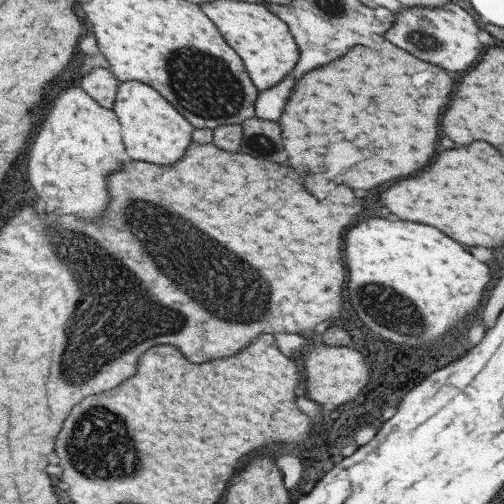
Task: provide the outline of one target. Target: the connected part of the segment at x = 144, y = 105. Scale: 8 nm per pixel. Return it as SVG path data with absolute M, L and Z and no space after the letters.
M139 80L119 81L113 111L119 118L126 152L134 161L174 164L192 142L194 126L154 87Z

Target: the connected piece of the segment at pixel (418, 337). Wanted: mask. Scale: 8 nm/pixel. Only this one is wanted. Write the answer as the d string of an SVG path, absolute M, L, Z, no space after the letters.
M364 218L346 232L344 260L348 266L348 296L360 320L380 336L408 346L426 346L428 342L444 336L454 324L464 322L478 310L486 298L490 284L490 268L478 262L466 248L440 230L418 222L404 222L396 218Z

